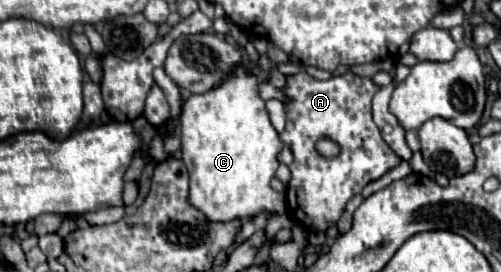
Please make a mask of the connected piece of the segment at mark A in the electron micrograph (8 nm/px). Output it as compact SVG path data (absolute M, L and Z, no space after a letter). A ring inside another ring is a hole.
M306 71L286 77L286 129L280 139L292 149L292 179L286 189L288 215L310 231L326 231L342 217L346 203L358 195L370 181L376 181L396 165L400 157L384 143L372 121L372 97L380 87L370 77L358 77L350 71L328 81L314 79ZM318 139L332 139L340 145L340 155L326 159L316 151Z

